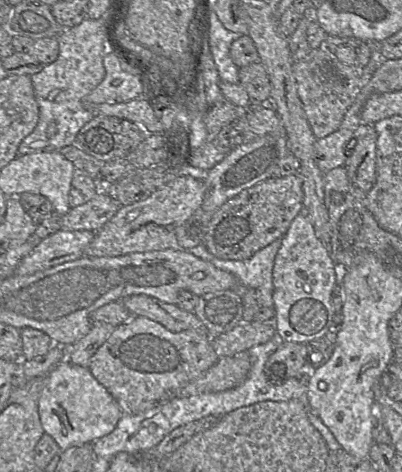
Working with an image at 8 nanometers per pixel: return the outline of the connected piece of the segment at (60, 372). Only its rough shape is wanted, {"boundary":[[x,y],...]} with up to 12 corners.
{"boundary":[[88,367],[45,376],[38,413],[61,451],[109,434],[124,414]]}

